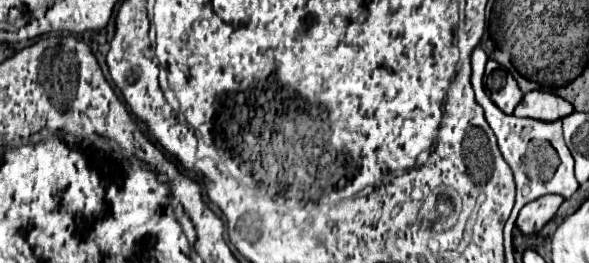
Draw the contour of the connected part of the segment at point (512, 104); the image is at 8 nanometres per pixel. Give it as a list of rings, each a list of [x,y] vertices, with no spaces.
[[[508,74],[508,76],[506,76],[504,86],[502,86],[500,90],[488,90],[488,96],[494,100],[494,104],[496,104],[496,106],[500,106],[500,110],[502,110],[502,112],[512,114],[512,112],[514,112],[514,108],[518,106],[518,102],[522,100],[524,92],[522,92],[522,88],[518,86],[516,78]]]

